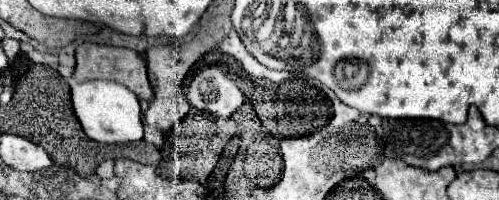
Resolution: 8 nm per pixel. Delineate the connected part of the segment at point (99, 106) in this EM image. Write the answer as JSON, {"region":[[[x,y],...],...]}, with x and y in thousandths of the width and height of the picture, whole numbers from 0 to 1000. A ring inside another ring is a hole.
{"region":[[[138,405],[142,415],[142,505],[150,575],[162,615],[166,665],[198,715],[214,725],[246,725],[263,705],[287,695],[287,605],[283,605],[283,545],[279,495],[267,455],[259,455],[251,425],[230,405]]]}

